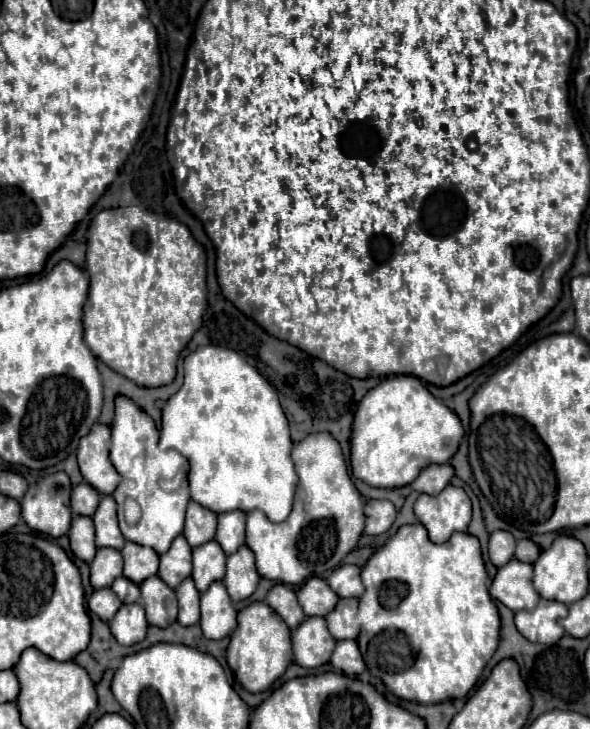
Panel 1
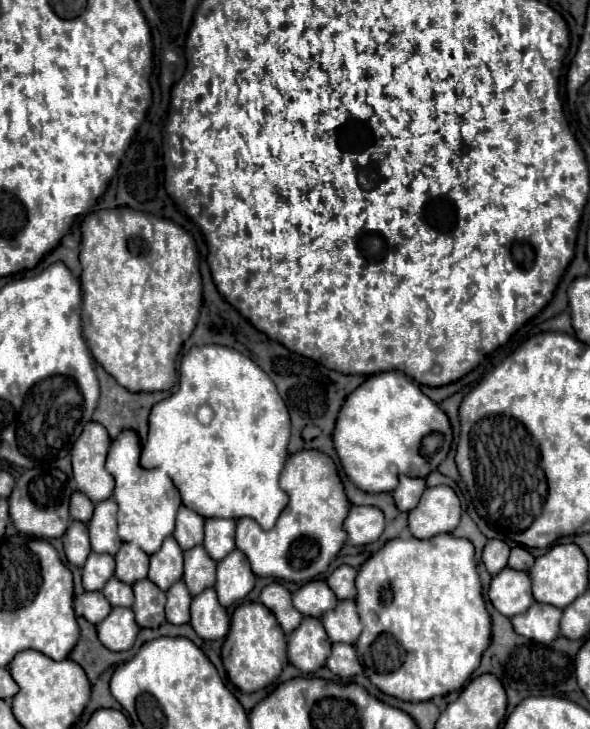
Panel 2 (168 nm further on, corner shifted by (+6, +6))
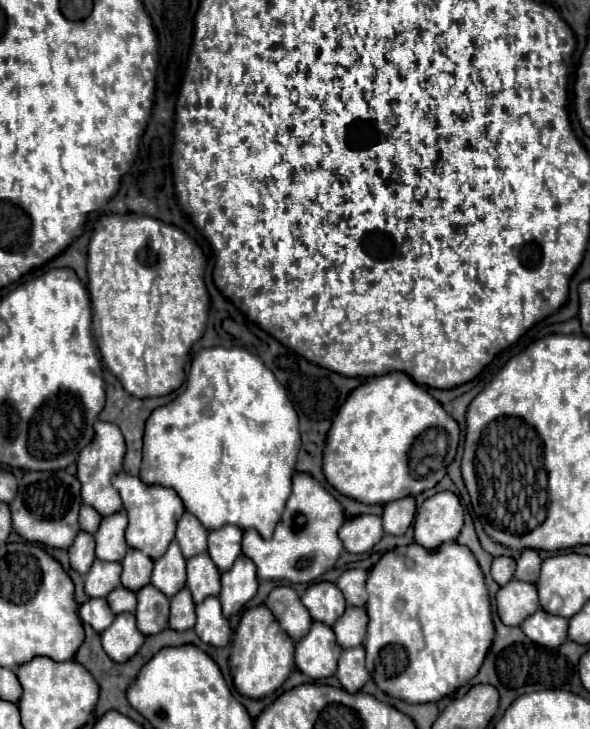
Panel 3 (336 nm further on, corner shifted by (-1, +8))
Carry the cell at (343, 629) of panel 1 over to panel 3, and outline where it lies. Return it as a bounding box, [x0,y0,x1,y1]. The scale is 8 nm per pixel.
[333,607,369,649]

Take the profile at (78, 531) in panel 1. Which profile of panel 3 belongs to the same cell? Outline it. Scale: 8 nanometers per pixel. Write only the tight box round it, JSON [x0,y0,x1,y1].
[69,531,95,575]

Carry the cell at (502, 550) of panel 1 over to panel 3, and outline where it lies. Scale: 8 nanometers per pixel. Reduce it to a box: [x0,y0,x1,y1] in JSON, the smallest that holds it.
[491,557,515,585]

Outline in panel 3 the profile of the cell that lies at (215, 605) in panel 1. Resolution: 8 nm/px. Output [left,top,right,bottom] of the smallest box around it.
[195,597,231,647]

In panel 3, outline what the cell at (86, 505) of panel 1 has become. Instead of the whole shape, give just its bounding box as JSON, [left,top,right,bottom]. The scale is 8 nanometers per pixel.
[79,505,101,533]

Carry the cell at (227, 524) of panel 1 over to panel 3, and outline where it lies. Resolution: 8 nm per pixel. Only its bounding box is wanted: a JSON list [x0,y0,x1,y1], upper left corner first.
[209,525,243,571]

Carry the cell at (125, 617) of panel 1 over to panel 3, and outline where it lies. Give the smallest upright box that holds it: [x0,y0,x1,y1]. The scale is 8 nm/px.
[101,613,145,661]

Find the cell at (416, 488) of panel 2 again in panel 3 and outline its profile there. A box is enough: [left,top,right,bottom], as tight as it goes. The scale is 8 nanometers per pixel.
[383,497,417,535]

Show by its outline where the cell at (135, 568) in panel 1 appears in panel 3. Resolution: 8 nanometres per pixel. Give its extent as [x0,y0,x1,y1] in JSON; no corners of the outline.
[121,549,153,591]

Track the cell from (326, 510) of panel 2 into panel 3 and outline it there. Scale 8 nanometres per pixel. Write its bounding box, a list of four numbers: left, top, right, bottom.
[243,473,345,583]

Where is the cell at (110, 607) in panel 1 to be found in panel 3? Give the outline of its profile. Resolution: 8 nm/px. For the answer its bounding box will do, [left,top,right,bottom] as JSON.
[79,599,115,633]

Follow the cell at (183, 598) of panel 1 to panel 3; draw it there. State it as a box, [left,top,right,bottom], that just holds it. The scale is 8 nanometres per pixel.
[169,587,195,631]

